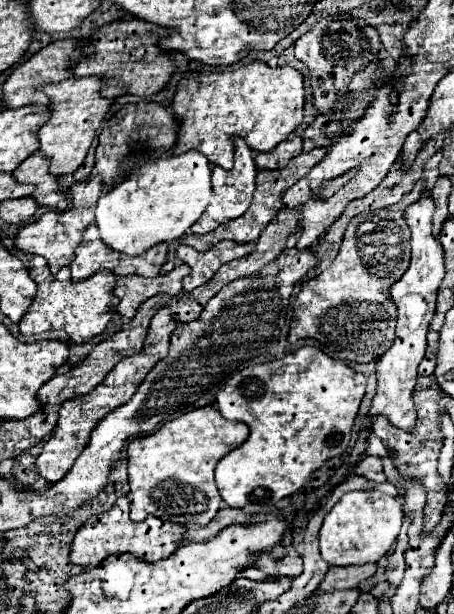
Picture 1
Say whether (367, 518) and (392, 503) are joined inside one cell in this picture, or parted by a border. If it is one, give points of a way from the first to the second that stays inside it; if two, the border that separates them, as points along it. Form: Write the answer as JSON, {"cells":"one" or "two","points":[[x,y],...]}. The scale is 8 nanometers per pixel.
{"cells":"one","points":[[382,513]]}

